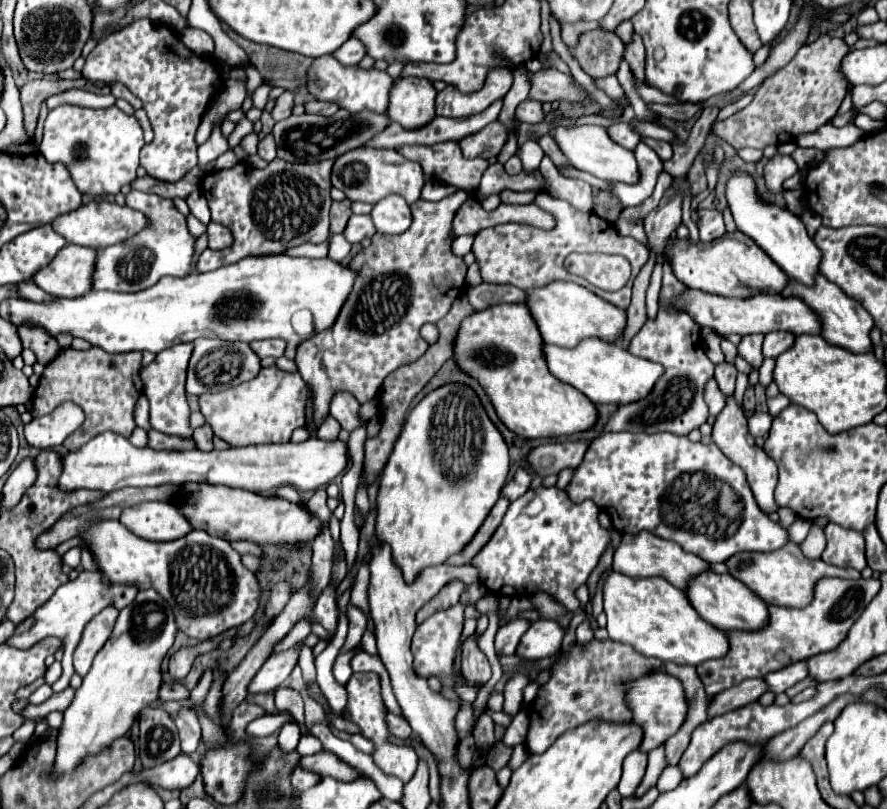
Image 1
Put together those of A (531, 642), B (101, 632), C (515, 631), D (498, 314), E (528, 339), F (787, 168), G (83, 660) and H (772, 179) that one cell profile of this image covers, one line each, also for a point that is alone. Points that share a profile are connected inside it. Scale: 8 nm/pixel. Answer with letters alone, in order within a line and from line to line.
A
B G
C
D E
F H

